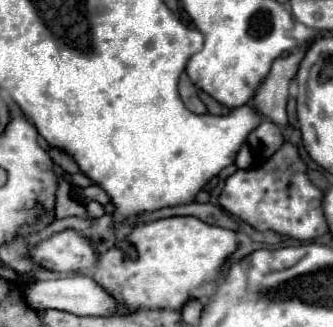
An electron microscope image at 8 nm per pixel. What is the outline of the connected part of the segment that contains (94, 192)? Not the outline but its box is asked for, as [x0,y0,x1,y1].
[83,185,111,205]

